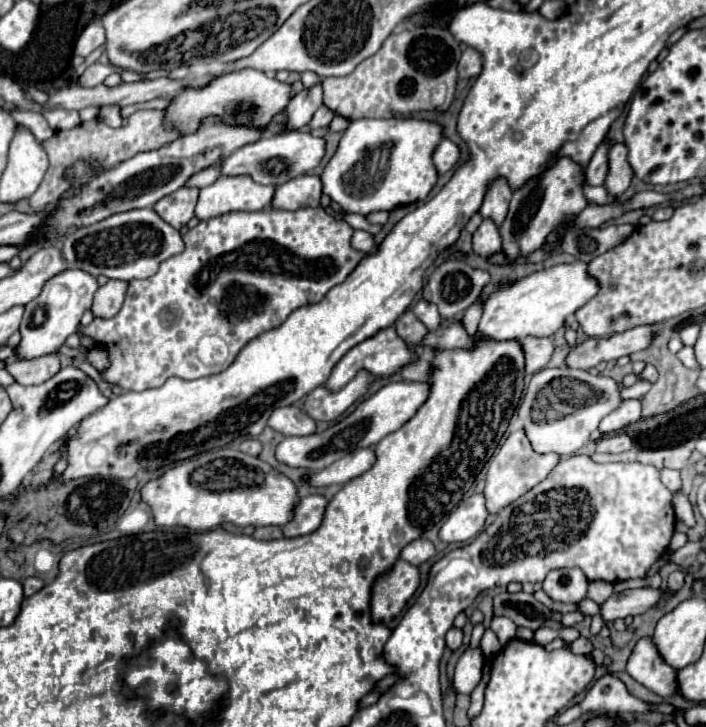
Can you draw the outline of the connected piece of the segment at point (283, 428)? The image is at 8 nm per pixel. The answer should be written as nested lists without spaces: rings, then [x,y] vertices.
[[[296,406],[274,410],[268,426],[282,432],[284,436],[310,436],[316,432],[316,422],[310,420],[310,416],[300,412]]]

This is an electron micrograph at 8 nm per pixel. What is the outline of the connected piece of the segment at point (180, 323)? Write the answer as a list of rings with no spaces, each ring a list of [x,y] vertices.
[[[268,206],[260,212],[230,212],[204,220],[184,234],[184,252],[164,260],[154,276],[130,282],[126,300],[116,316],[94,318],[88,326],[78,326],[66,340],[66,346],[80,350],[86,356],[88,348],[82,346],[82,338],[92,338],[100,344],[110,360],[108,368],[100,372],[100,378],[108,384],[118,384],[122,390],[158,388],[170,376],[194,380],[216,374],[218,368],[204,366],[198,360],[198,340],[206,334],[222,338],[222,370],[226,370],[246,340],[254,340],[254,336],[276,328],[290,312],[294,312],[294,308],[316,304],[334,284],[340,284],[354,270],[354,264],[366,254],[350,246],[352,232],[354,230],[344,220],[336,220],[324,208],[288,212]]]

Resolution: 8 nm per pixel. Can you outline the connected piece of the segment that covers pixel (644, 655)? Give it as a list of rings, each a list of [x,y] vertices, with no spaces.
[[[650,638],[638,640],[626,672],[640,684],[644,684],[648,690],[662,698],[676,696],[678,690],[678,680],[676,680],[676,670],[672,670],[656,652],[654,644]]]

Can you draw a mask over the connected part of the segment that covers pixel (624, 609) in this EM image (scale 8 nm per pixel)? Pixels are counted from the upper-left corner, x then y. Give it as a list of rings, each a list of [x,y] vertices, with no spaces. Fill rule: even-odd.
[[[624,590],[618,594],[612,594],[604,604],[596,604],[590,598],[582,598],[576,606],[578,612],[584,616],[594,616],[600,614],[606,622],[614,622],[616,618],[626,618],[626,616],[636,616],[644,614],[652,606],[656,606],[658,598],[668,598],[666,594],[660,594],[658,590]]]

